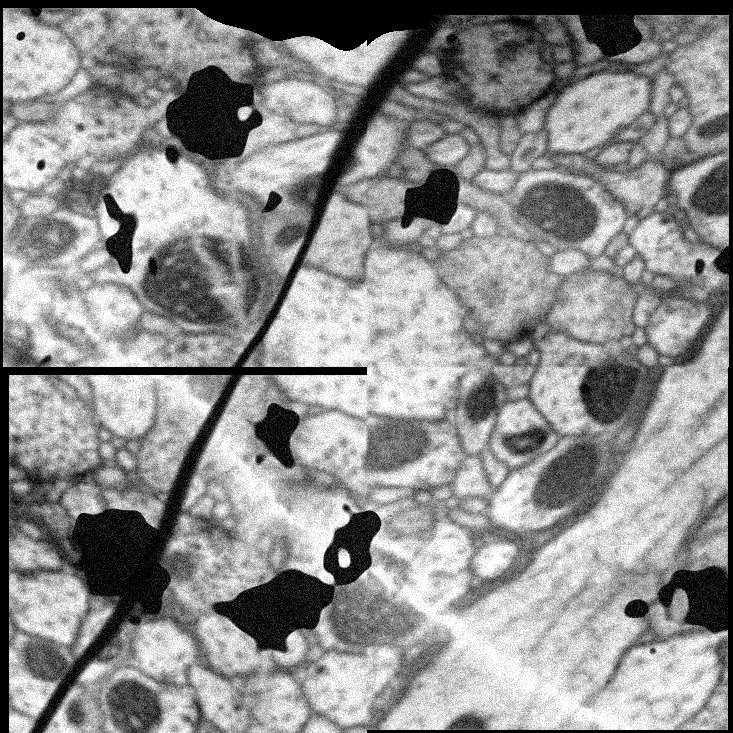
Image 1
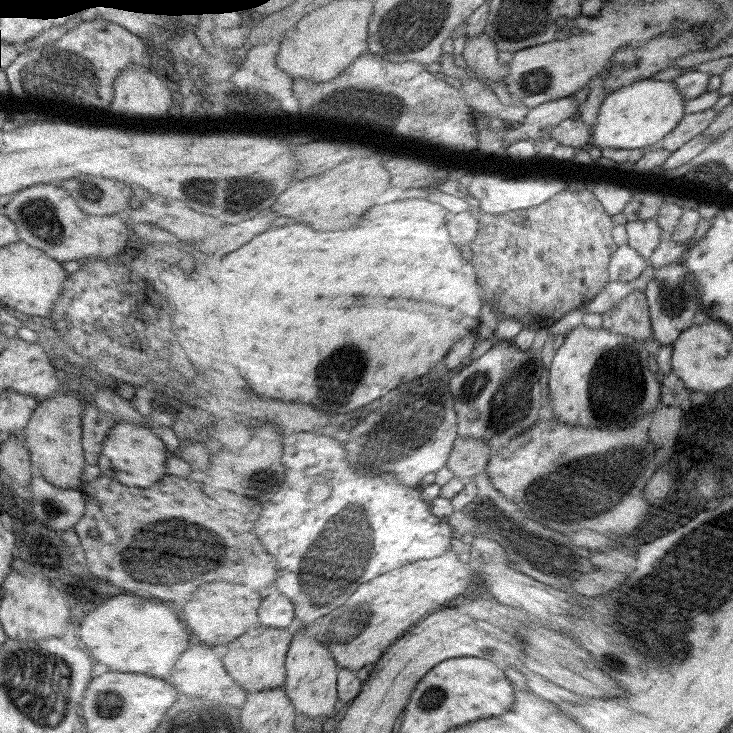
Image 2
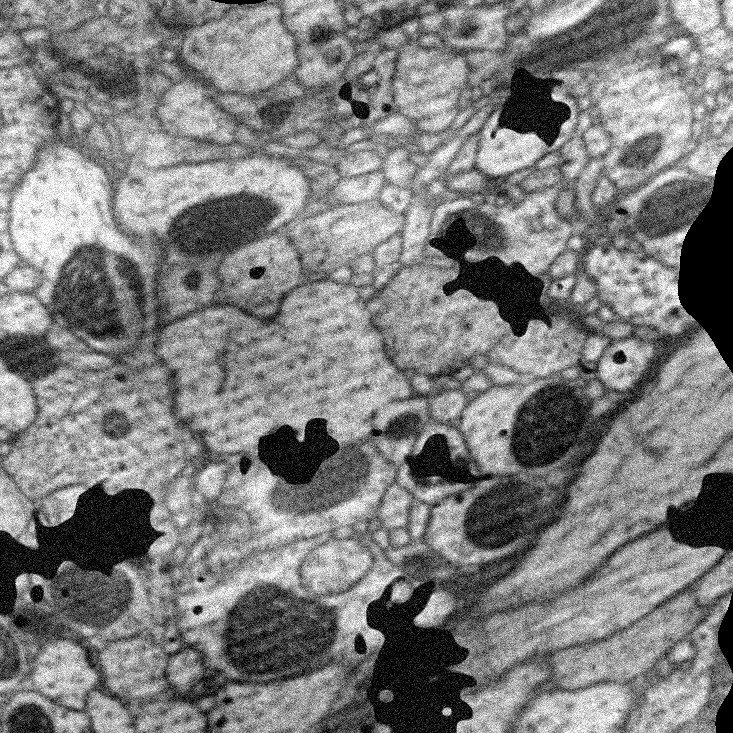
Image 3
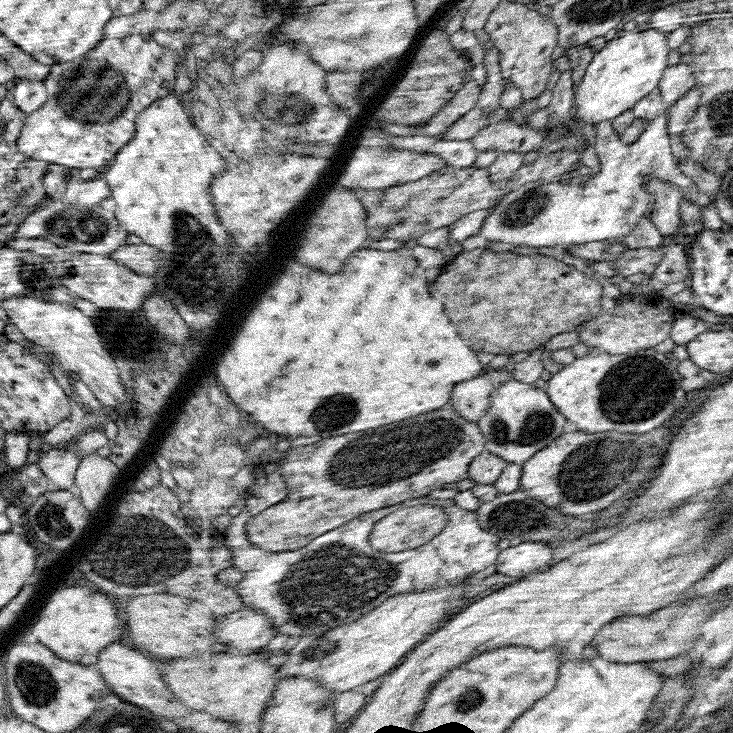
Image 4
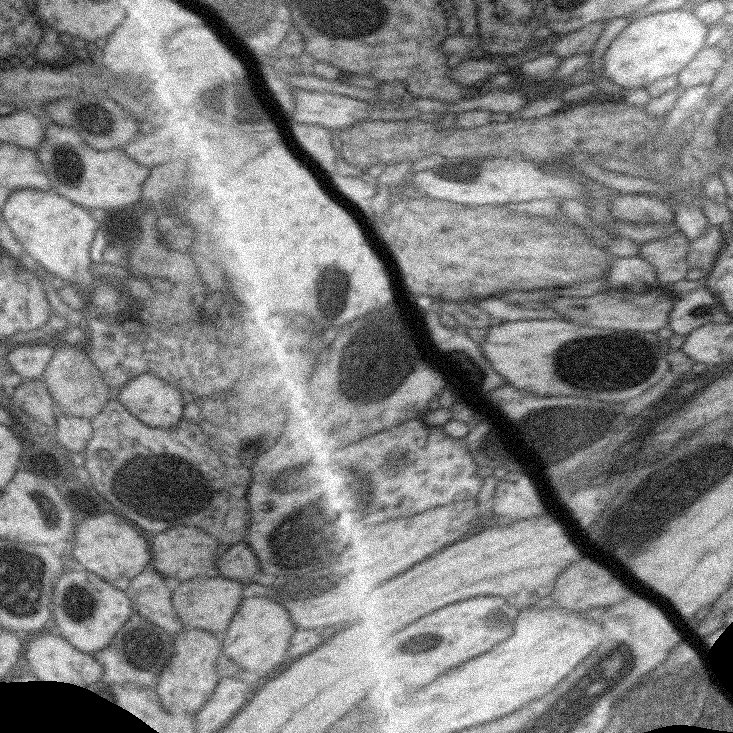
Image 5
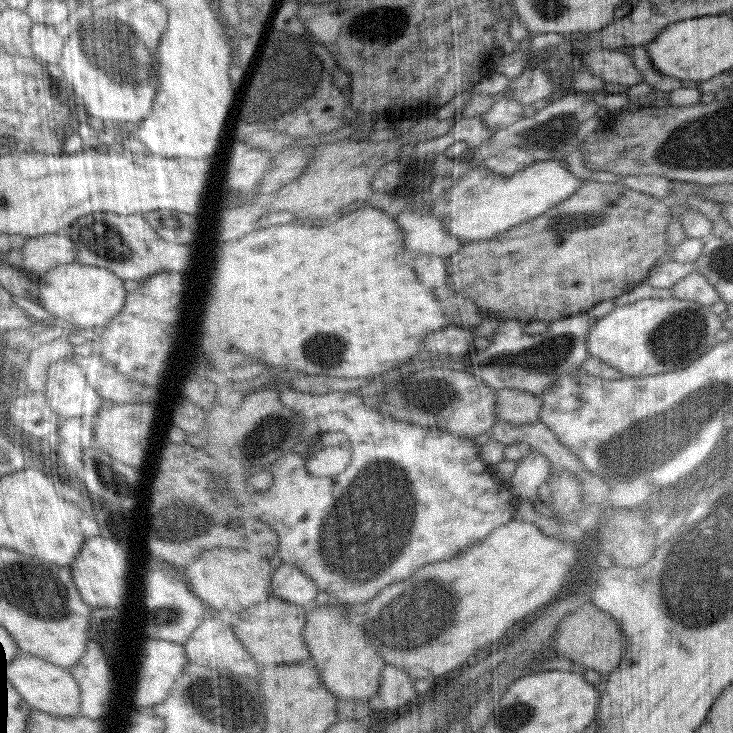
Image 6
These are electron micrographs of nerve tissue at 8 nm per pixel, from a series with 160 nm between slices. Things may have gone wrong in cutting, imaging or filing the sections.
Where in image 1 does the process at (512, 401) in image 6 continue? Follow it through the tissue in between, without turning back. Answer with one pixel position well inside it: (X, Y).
(473, 481)

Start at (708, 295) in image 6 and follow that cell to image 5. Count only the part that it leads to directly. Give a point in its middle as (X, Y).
(641, 313)

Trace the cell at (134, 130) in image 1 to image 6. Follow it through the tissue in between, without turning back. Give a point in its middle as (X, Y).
(111, 66)

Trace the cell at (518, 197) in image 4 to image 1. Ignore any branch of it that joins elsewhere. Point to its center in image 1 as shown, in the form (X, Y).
(575, 212)

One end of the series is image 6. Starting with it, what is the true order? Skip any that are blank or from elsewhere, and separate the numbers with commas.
6, 2, 5, 4, 3, 1

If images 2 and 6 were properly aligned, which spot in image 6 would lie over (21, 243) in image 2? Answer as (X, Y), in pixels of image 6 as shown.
(88, 268)

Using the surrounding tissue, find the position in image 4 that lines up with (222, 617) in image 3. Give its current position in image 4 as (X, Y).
(284, 584)

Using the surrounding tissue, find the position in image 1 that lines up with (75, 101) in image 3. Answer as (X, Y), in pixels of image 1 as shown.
(161, 88)

